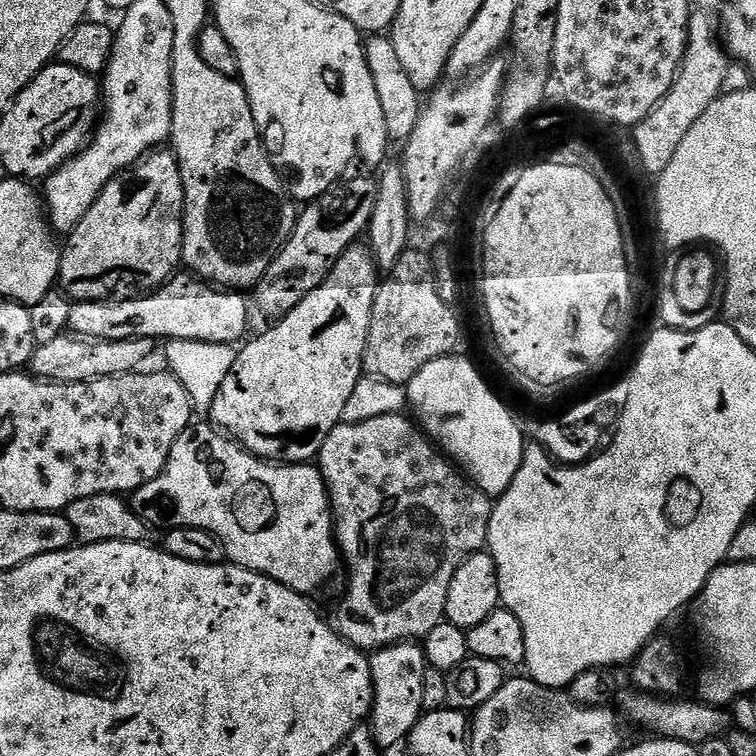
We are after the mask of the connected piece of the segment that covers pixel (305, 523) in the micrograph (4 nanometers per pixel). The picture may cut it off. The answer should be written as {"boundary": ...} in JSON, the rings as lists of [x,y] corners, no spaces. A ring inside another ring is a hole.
{"boundary":[[[199,422],[193,423],[185,432],[178,434],[178,438],[170,450],[170,458],[162,470],[162,474],[158,474],[158,478],[146,482],[141,488],[131,493],[130,503],[132,509],[144,519],[144,523],[153,529],[197,528],[198,530],[206,530],[210,534],[214,534],[214,538],[218,538],[218,542],[222,542],[224,555],[231,563],[238,565],[239,568],[245,568],[251,572],[269,576],[274,582],[278,582],[282,586],[294,590],[300,596],[311,597],[313,595],[312,592],[318,591],[335,574],[336,567],[339,569],[342,564],[342,557],[336,542],[334,521],[332,519],[332,501],[328,498],[328,487],[322,478],[319,467],[312,462],[305,462],[303,464],[285,464],[280,462],[275,464],[262,460],[260,457],[253,456],[252,453],[244,451],[231,436],[217,430],[208,422],[205,422],[205,424],[199,424]]]}

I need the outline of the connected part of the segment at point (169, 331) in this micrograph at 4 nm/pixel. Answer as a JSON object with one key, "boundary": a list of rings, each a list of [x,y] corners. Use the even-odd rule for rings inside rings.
{"boundary":[[[181,274],[173,275],[171,280],[167,280],[165,284],[160,285],[159,288],[149,291],[147,294],[136,294],[133,300],[116,300],[120,298],[109,298],[106,300],[78,300],[75,301],[70,310],[70,322],[68,328],[71,329],[75,335],[83,336],[90,340],[155,340],[157,342],[167,342],[169,340],[189,340],[190,342],[214,342],[215,344],[231,344],[235,345],[236,340],[243,341],[249,335],[248,332],[248,308],[250,312],[250,300],[247,295],[241,294],[236,290],[225,290],[219,286],[213,286],[192,274],[184,274],[188,276],[180,276]]]}

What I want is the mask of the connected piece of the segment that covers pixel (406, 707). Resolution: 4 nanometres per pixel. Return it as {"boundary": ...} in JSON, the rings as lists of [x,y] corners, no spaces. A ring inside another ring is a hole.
{"boundary":[[[419,643],[391,644],[389,648],[378,648],[371,653],[372,685],[374,698],[370,713],[370,727],[374,742],[382,750],[396,748],[405,743],[414,726],[424,715],[422,693],[426,686],[426,670],[429,668],[424,649]]]}

